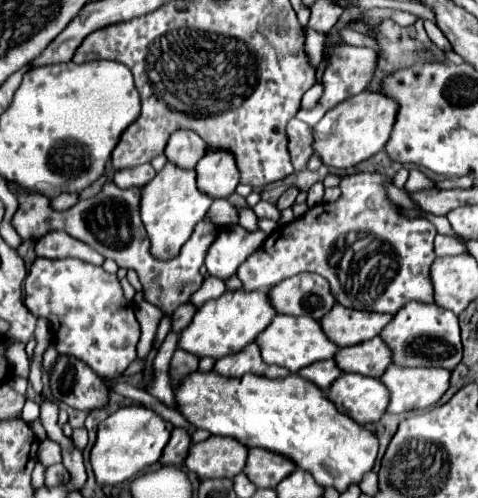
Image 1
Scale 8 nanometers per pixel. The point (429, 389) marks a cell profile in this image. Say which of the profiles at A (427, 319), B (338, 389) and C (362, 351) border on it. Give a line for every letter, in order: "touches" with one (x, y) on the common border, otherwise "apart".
A: touches (421, 367)
B: touches (386, 391)
C: touches (383, 371)

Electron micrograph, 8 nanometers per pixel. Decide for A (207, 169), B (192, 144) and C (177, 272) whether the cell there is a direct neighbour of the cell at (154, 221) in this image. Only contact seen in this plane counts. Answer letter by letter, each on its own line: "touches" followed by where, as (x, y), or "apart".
A: touches (199, 189)
B: touches (179, 167)
C: touches (148, 238)

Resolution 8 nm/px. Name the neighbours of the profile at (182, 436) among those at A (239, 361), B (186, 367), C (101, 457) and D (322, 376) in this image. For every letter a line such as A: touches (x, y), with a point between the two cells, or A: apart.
A: apart
B: apart
C: touches (165, 446)
D: apart

